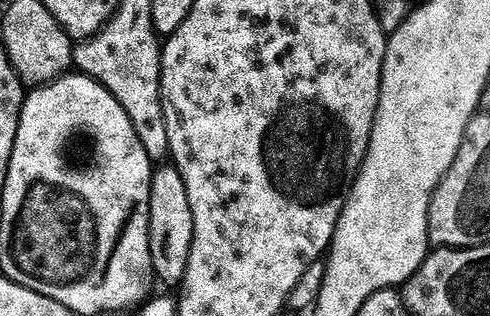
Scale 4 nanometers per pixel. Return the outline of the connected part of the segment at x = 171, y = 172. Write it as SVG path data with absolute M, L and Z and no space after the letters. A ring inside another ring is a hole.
M159 166L154 169L151 178L151 209L149 210L149 254L151 255L151 267L154 275L159 276L167 284L175 284L175 286L182 285L185 274L189 270L189 254L191 253L191 247L193 246L193 210L189 210L189 194L185 190L185 182L181 178L181 174L174 166L168 166L168 168L161 168L165 166Z

